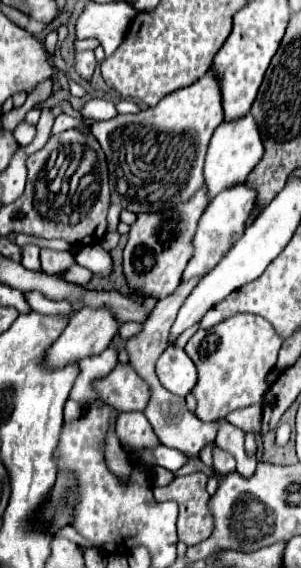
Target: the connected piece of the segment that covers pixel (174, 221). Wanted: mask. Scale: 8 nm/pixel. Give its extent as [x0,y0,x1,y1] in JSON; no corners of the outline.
[124,188,208,300]

